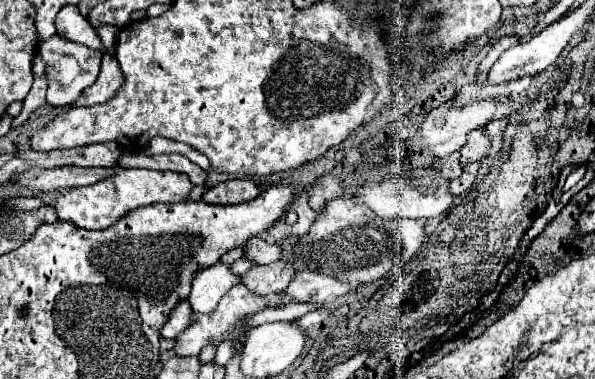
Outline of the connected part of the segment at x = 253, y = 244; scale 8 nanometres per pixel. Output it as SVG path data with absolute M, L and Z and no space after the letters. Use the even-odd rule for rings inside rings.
M258 235L258 237L252 237L252 239L246 243L246 247L244 247L244 257L246 257L248 261L258 263L258 265L274 263L274 261L278 261L278 255L280 255L278 245L266 243L260 235Z

